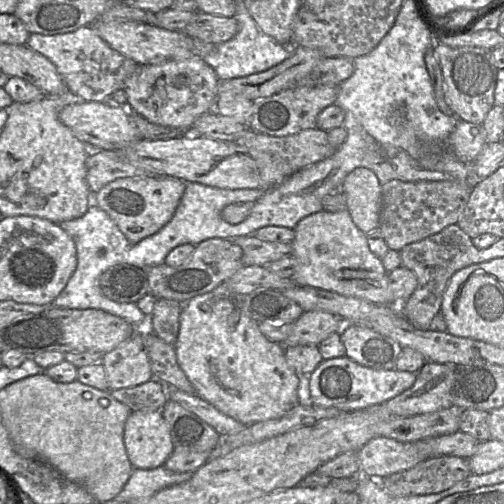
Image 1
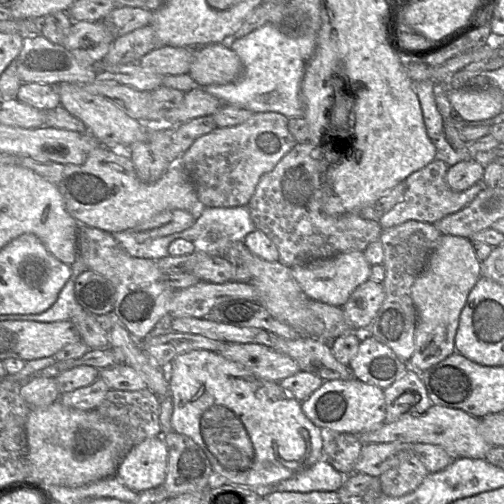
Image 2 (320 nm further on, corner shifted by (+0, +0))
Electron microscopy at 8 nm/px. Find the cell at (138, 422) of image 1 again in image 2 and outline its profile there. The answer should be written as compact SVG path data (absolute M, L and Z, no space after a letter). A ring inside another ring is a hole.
M163 435L147 438L127 453L116 476L126 487L136 492L160 486L167 475L168 455Z

